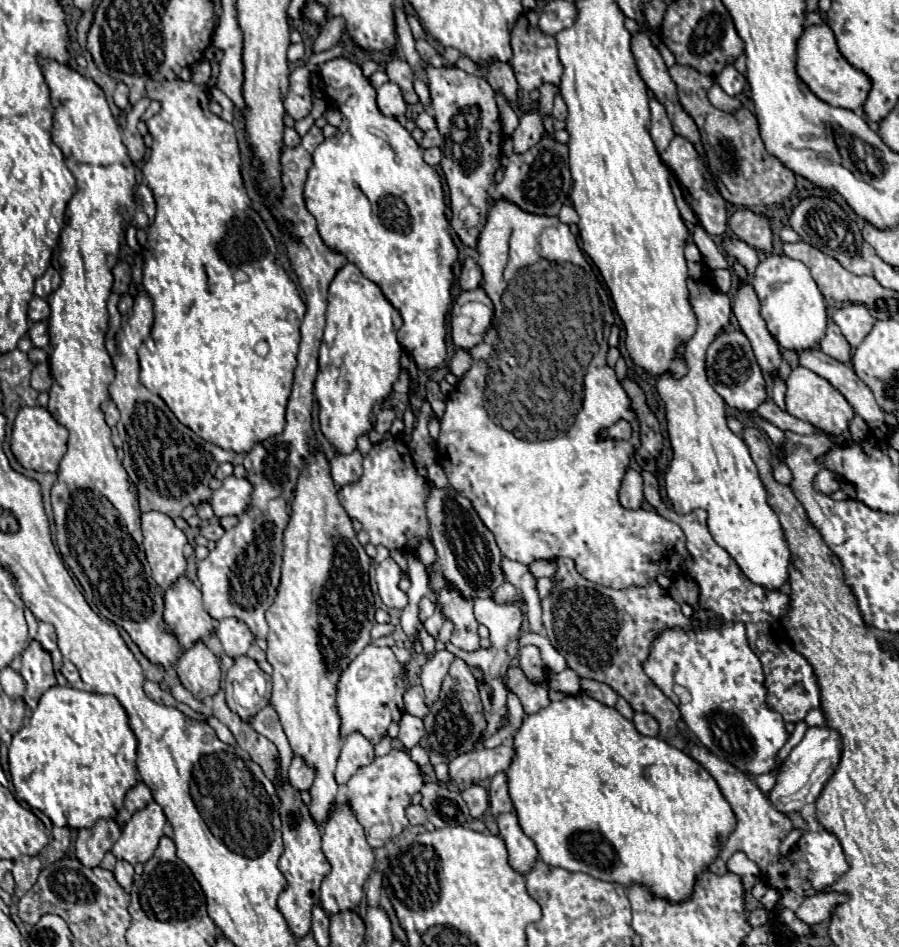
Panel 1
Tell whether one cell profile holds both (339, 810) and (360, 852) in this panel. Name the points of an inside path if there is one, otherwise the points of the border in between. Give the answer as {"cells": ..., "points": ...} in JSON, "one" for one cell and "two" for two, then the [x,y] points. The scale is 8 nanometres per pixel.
{"cells":"one","points":[[357,841],[357,852]]}

